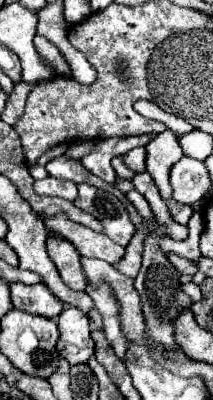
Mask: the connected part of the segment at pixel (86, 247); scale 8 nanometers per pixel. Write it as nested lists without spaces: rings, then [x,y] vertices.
[[[63,214],[55,218],[43,218],[45,226],[67,238],[81,256],[89,258],[99,258],[109,264],[117,264],[125,256],[125,248],[121,244],[111,242],[111,238],[103,232],[95,232],[87,226],[81,226],[77,222],[67,220]]]

